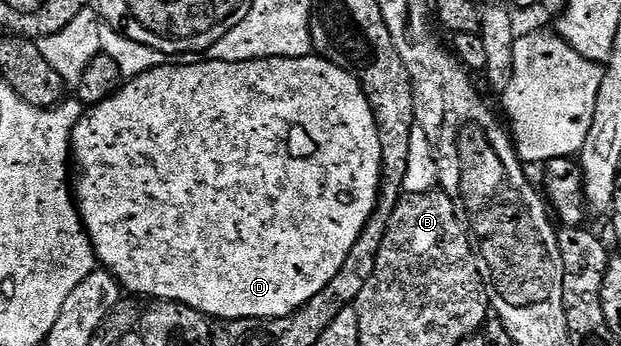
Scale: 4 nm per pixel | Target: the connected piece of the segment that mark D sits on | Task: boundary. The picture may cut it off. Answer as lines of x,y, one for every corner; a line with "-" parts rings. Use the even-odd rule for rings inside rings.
317,54
248,62
199,60
199,64
167,62
159,68
131,76
117,94
83,111
70,135
72,168
76,173
72,195
78,205
78,215
90,236
97,263
115,276
127,293
138,298
154,296
150,298
155,301
174,300
217,320
284,318
303,308
328,286
328,282
332,282
332,278
336,278
340,266
344,266
344,258
348,258
348,250
356,246
368,218
378,205
382,159
372,105
355,76

